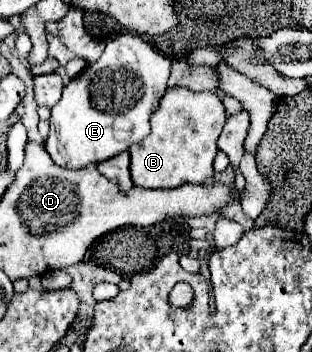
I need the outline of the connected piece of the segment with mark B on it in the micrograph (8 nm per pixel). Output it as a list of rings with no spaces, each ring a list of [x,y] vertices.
[[[167,88],[159,108],[151,116],[151,134],[143,142],[129,148],[131,178],[141,188],[179,188],[183,184],[205,184],[213,176],[213,160],[217,154],[217,138],[225,124],[225,108],[217,94],[193,92],[189,88]]]

